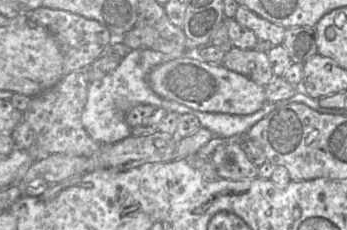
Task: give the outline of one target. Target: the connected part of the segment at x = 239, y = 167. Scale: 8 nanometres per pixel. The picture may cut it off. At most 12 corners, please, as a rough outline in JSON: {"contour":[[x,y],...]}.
{"contour":[[239,140],[219,145],[211,154],[219,177],[258,177],[258,167]]}

